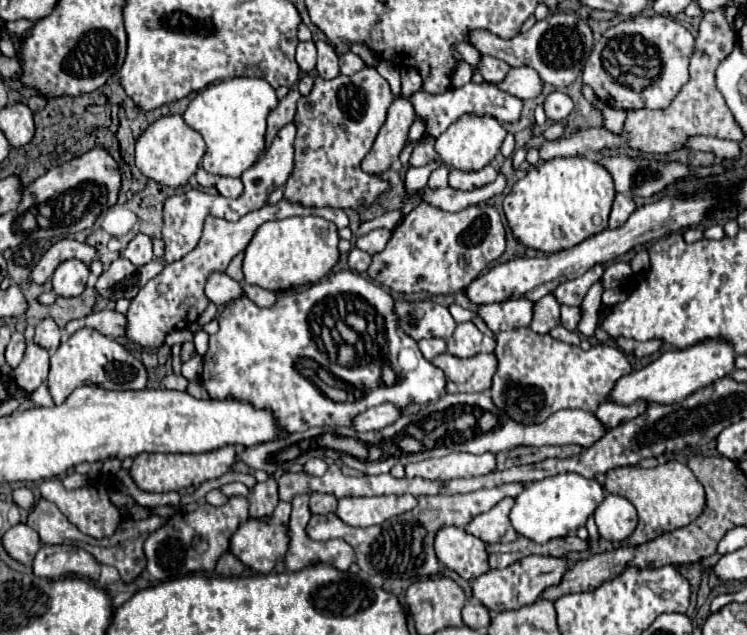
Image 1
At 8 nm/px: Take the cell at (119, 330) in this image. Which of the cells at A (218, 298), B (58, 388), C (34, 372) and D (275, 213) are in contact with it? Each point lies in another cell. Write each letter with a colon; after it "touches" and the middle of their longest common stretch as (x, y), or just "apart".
A: apart
B: touches (93, 329)
C: apart
D: touches (126, 324)

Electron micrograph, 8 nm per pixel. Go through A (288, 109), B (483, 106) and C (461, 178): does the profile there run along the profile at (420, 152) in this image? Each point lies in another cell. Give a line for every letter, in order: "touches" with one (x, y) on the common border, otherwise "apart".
A: apart
B: touches (430, 134)
C: apart

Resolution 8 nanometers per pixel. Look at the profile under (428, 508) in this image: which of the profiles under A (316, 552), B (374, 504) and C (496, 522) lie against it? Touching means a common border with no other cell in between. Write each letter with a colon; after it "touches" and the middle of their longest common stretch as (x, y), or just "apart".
A: touches (330, 539)
B: touches (375, 524)
C: touches (489, 509)

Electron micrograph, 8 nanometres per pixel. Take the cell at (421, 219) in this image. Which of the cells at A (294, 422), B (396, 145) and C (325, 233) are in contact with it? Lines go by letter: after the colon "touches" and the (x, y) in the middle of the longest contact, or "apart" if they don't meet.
A: touches (376, 283)
B: apart
C: apart

